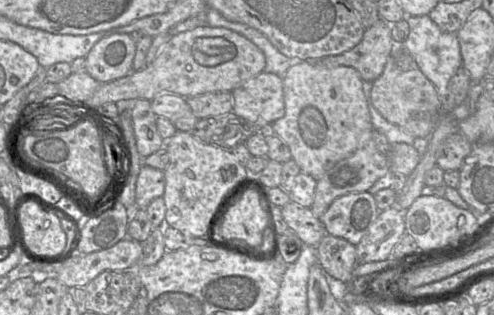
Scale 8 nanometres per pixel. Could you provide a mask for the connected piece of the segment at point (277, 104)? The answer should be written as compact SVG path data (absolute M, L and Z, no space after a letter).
M262 71L231 94L232 111L250 123L272 124L285 114L283 76Z

